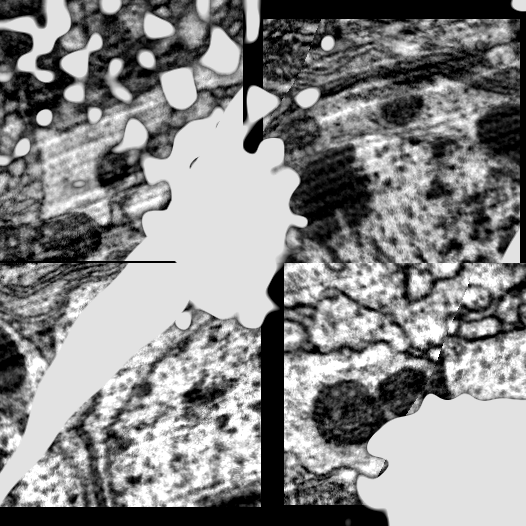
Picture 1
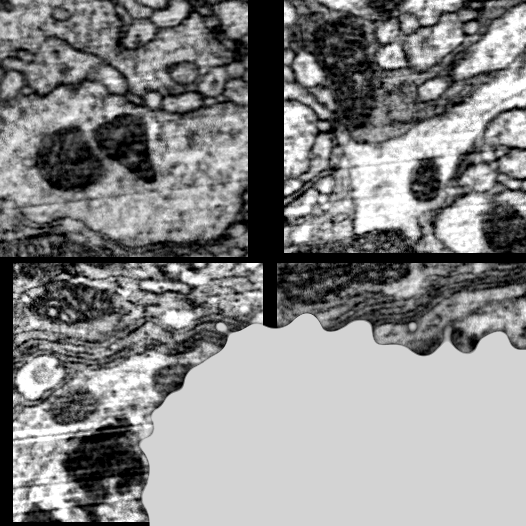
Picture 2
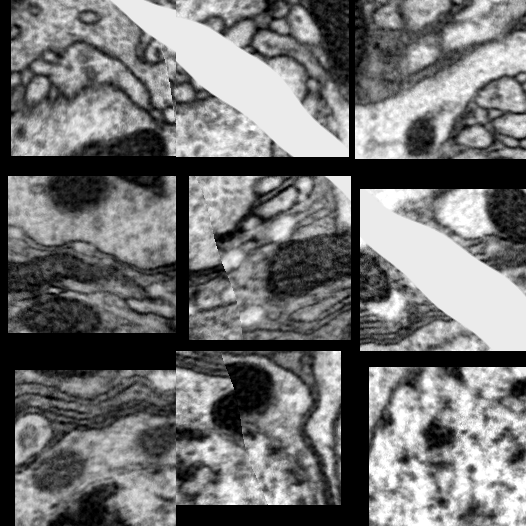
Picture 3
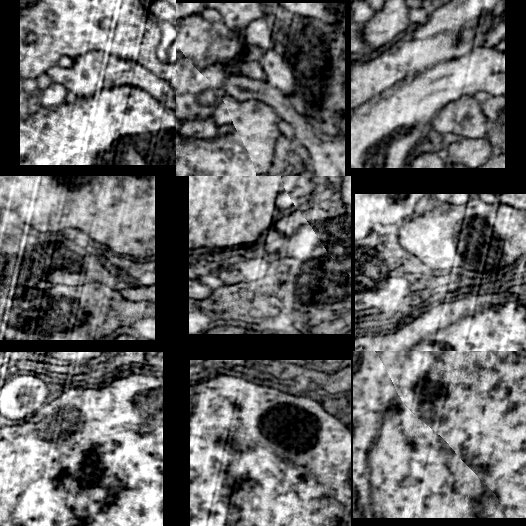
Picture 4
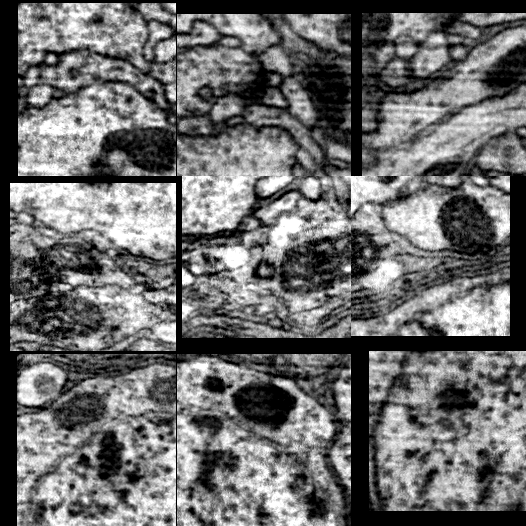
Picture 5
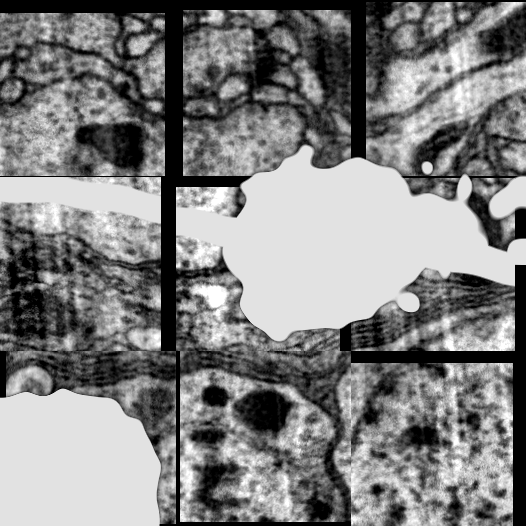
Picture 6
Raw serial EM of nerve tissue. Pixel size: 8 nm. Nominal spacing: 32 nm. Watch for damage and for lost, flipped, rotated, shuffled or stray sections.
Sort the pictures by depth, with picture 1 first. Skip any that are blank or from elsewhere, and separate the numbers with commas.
1, 2, 3, 4, 5, 6

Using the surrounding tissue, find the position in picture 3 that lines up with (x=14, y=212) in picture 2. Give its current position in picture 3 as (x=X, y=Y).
(x=23, y=238)

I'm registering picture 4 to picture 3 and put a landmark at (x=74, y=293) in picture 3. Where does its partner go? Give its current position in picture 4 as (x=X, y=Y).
(x=63, y=288)

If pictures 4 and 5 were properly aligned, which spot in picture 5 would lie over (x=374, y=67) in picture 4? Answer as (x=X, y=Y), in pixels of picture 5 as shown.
(x=416, y=104)

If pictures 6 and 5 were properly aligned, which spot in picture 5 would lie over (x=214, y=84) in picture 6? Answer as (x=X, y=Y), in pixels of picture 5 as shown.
(x=206, y=105)

